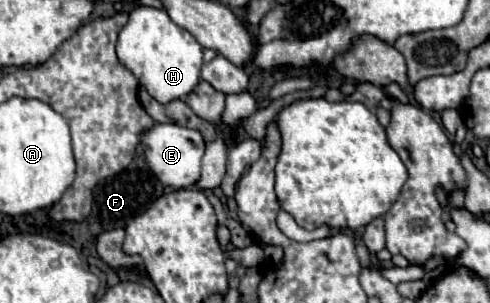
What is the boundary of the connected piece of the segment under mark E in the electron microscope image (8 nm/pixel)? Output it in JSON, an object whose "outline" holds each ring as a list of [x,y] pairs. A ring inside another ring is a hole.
{"outline":[[[155,123],[153,127],[141,131],[139,139],[141,145],[145,145],[147,165],[163,185],[181,189],[197,183],[201,175],[201,157],[205,153],[203,135],[197,129],[189,129],[177,123]]]}

